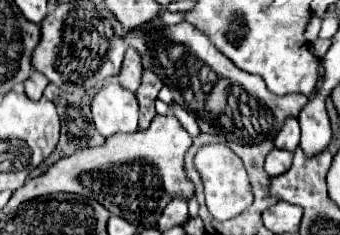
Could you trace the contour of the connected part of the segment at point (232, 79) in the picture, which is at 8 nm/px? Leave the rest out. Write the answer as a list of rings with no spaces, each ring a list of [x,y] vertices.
[[[156,18],[150,24],[126,34],[124,40],[142,54],[144,68],[156,72],[162,82],[172,88],[174,100],[186,112],[196,114],[200,130],[222,136],[224,142],[258,144],[274,140],[284,126],[284,120],[288,120],[288,116],[298,116],[308,104],[308,98],[302,94],[276,96],[268,92],[260,76],[240,70],[210,44],[206,34],[188,22],[164,28],[160,18]]]

